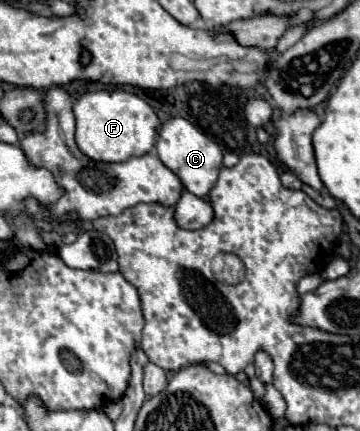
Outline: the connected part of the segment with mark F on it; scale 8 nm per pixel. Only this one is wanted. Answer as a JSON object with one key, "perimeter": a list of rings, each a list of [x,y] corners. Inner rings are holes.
{"perimeter":[[[101,89],[85,93],[73,107],[77,119],[77,147],[93,161],[121,163],[149,153],[155,145],[159,117],[135,93],[123,89]]]}

